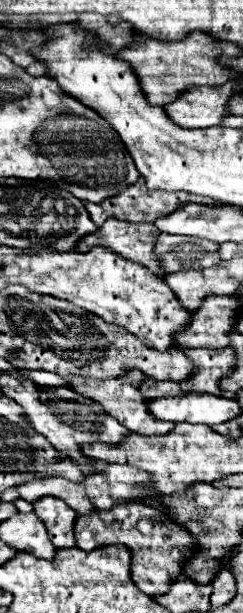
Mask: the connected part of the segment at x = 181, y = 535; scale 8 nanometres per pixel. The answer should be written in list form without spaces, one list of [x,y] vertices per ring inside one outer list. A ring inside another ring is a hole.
[[[119,501],[109,511],[91,511],[87,515],[79,515],[75,521],[75,543],[79,549],[91,551],[103,545],[125,545],[131,551],[131,579],[133,583],[147,595],[161,595],[171,585],[179,571],[179,559],[187,555],[187,547],[191,547],[191,537],[183,527],[171,523],[167,515],[159,513],[155,507],[137,501]],[[147,519],[151,523],[149,533],[139,531],[139,521]]]

